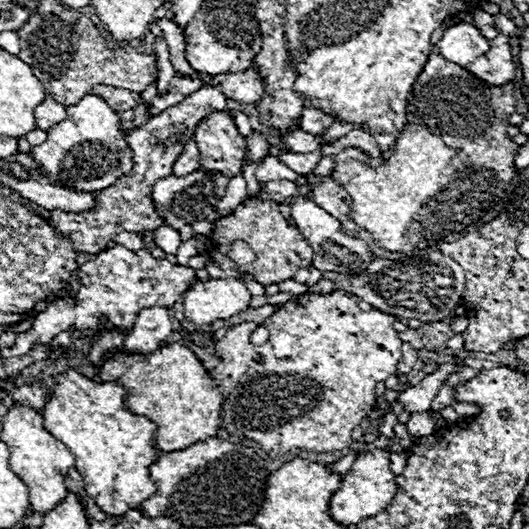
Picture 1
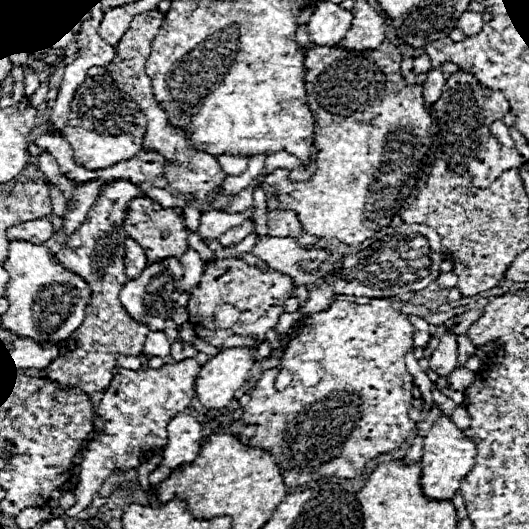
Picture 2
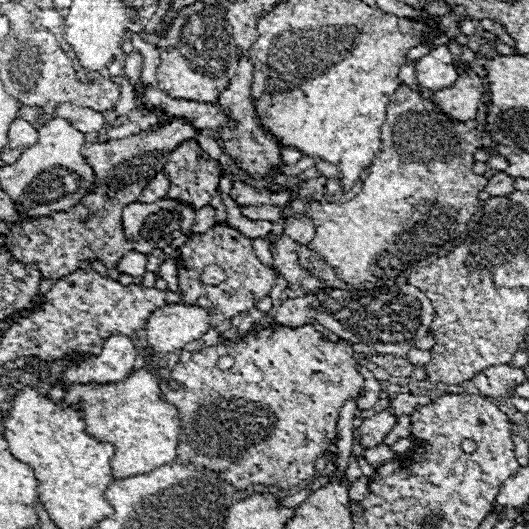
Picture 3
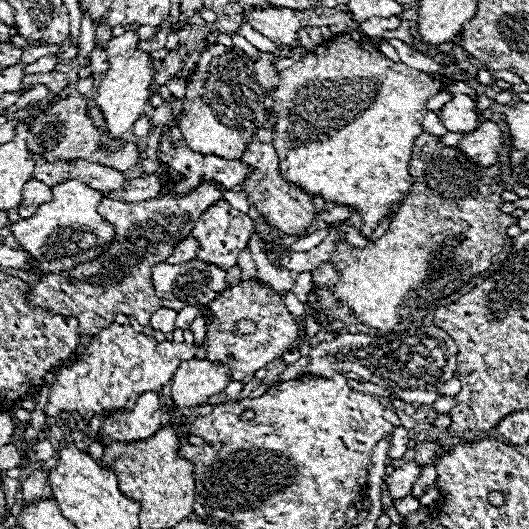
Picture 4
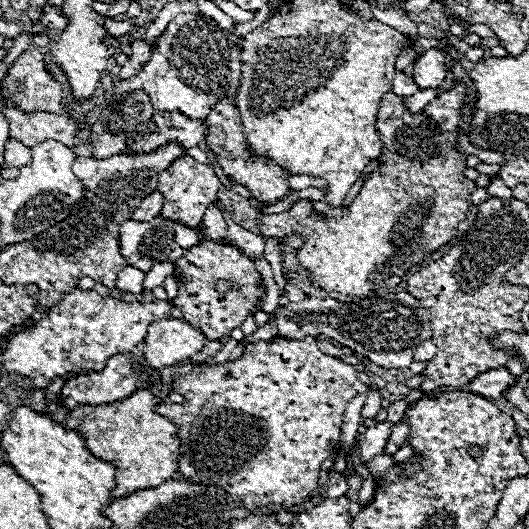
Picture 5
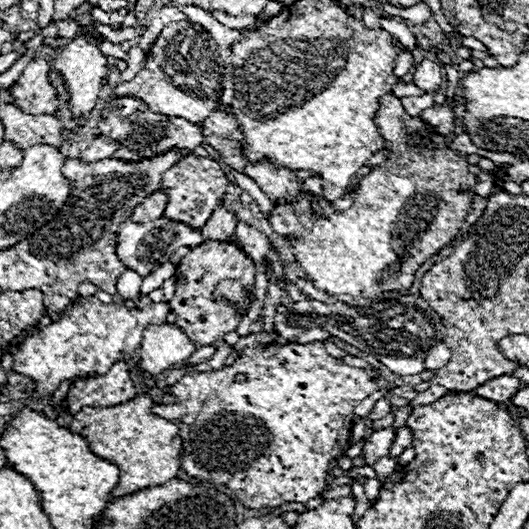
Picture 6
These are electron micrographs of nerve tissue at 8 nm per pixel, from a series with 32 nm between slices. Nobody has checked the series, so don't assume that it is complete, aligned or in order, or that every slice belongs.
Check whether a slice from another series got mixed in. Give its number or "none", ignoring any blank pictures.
none

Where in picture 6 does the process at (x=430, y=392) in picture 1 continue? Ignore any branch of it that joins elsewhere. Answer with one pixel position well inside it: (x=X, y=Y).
(x=379, y=444)

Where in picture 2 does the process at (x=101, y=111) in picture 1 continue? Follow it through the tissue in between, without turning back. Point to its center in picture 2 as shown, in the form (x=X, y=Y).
(x=47, y=300)

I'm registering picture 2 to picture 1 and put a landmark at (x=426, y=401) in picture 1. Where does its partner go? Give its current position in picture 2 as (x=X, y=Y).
(x=455, y=355)

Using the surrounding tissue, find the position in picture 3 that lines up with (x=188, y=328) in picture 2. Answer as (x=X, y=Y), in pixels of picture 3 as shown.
(x=172, y=266)

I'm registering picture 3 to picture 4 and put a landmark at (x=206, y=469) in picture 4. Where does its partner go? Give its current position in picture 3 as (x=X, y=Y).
(x=189, y=415)

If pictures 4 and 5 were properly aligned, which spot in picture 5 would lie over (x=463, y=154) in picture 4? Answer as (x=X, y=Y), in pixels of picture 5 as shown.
(x=431, y=116)

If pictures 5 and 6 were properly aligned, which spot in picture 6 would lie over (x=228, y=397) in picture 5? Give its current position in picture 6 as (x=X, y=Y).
(x=227, y=399)

